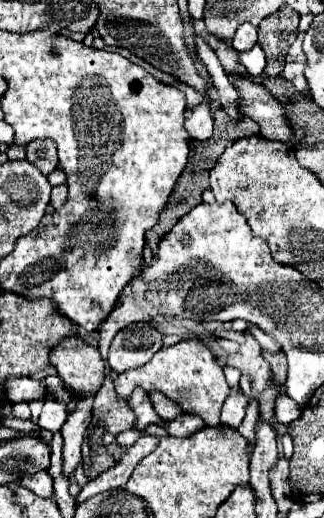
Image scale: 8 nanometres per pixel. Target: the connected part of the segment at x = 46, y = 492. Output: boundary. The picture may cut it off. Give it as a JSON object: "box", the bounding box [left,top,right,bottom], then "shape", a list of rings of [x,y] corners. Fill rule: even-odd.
{"box":[21,471,53,499],"shape":[[[39,471],[31,477],[23,477],[21,485],[27,487],[29,491],[33,491],[35,495],[43,497],[43,499],[53,499],[53,479],[47,471]]]}

